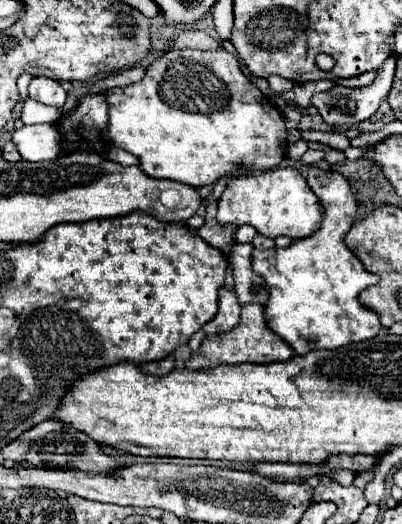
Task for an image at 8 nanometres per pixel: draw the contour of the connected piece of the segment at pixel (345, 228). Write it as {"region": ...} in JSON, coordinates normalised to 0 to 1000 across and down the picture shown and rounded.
{"region":[[[771,319],[761,342],[766,342],[771,361],[796,380],[796,387],[816,391],[816,403],[806,406],[801,433],[776,452],[736,456],[726,468],[716,468],[706,475],[697,475],[697,471],[682,471],[682,475],[667,475],[667,479],[632,475],[632,483],[627,483],[627,494],[632,494],[627,510],[632,510],[637,521],[647,521],[662,532],[662,544],[667,544],[667,555],[672,555],[672,571],[662,578],[667,620],[721,662],[731,662],[731,670],[741,677],[761,677],[776,666],[771,655],[781,655],[786,666],[841,666],[841,662],[866,658],[866,655],[910,651],[910,647],[930,643],[950,624],[940,597],[930,597],[925,590],[905,586],[891,574],[896,555],[940,540],[945,529],[910,517],[905,506],[896,502],[896,494],[856,464],[856,452],[871,441],[871,433],[886,418],[886,403],[891,403],[891,387],[881,380],[876,361],[871,361],[871,345],[841,326],[806,326],[796,319]]]}

